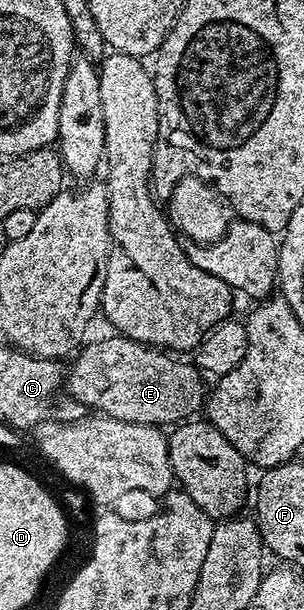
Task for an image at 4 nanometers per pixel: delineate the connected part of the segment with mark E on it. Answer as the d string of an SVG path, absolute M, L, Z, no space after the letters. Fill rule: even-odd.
M121 334L88 344L73 357L74 365L64 376L64 388L69 399L71 396L76 403L95 408L95 413L120 422L172 426L187 421L205 405L208 388L193 363L174 360Z

